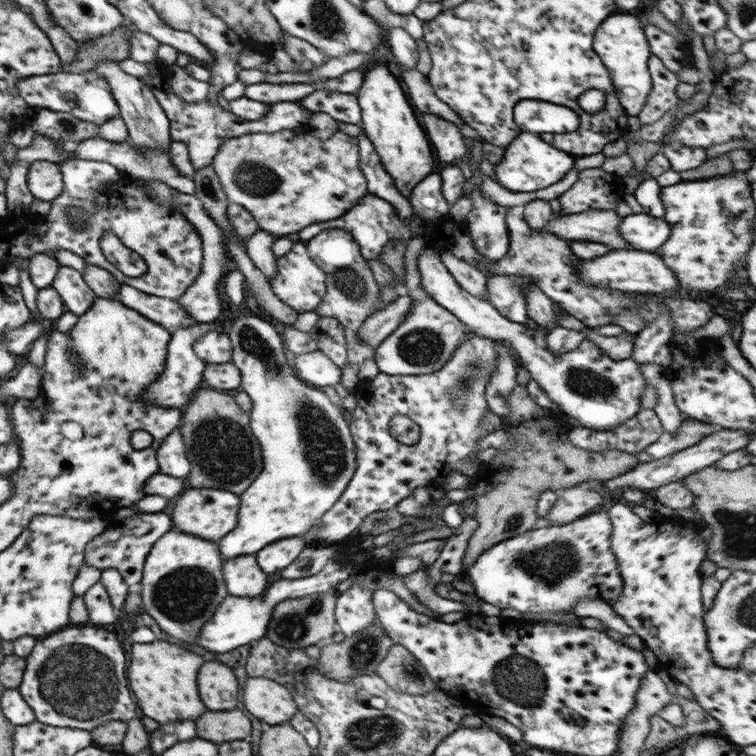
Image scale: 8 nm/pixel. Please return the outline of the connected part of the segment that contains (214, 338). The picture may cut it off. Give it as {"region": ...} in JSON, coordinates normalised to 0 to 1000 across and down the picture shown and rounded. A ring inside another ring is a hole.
{"region":[[[284,437],[272,439],[257,451],[255,462],[259,471],[272,481],[304,480],[308,467],[304,446]]]}

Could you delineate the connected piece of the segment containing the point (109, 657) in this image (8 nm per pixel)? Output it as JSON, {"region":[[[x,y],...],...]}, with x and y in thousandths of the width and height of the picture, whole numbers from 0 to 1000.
{"region":[[[118,824],[110,828],[94,828],[93,831],[82,832],[82,836],[75,836],[75,839],[65,841],[61,847],[49,848],[42,862],[33,872],[36,873],[36,882],[33,884],[32,898],[28,907],[22,911],[44,937],[44,940],[48,943],[49,954],[69,962],[114,964],[122,967],[148,952],[168,956],[168,952],[180,950],[180,939],[183,939],[183,937],[180,937],[180,931],[177,931],[177,926],[175,926],[175,918],[172,918],[172,913],[169,913],[169,907],[167,907],[167,868],[164,868],[164,860],[159,857],[159,849],[153,847],[153,840],[146,839],[144,831],[132,831],[131,828],[123,828]]]}

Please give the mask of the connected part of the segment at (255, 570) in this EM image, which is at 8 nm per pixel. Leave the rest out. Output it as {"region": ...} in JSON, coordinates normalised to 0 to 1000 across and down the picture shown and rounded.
{"region":[[[312,735],[299,741],[296,746],[296,767],[302,783],[307,788],[344,788],[352,780],[356,770],[354,762],[339,746],[339,735]]]}

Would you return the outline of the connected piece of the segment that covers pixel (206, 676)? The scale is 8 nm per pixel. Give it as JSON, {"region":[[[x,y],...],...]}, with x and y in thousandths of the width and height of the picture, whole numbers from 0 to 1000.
{"region":[[[272,876],[262,889],[265,923],[275,939],[307,939],[315,934],[315,899],[291,876]]]}

